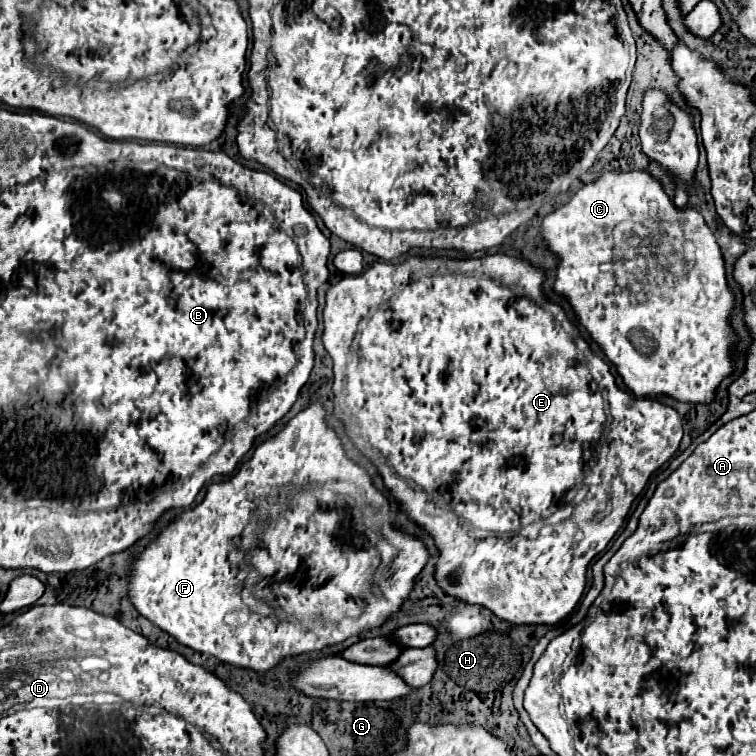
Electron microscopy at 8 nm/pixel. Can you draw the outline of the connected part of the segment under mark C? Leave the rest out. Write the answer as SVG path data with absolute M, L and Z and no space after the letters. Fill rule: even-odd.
M642 171L606 173L598 181L582 187L578 191L578 195L574 195L570 199L570 203L566 203L564 207L546 215L542 221L540 235L544 237L548 247L554 253L558 253L558 257L560 257L560 265L558 265L556 281L554 281L554 291L568 299L568 303L572 305L572 309L578 317L578 323L590 333L590 337L602 347L606 357L616 365L626 387L634 395L650 397L650 395L666 393L678 401L688 401L688 403L710 403L714 399L714 393L716 393L720 381L732 373L730 349L736 345L736 337L728 325L728 317L730 317L730 311L734 307L734 295L726 283L726 271L724 271L724 259L722 259L720 247L718 247L712 231L706 227L702 215L696 209L690 209L690 207L676 209L674 203L668 199L668 195L662 191L660 183L656 179L652 179L648 173L642 173Z

